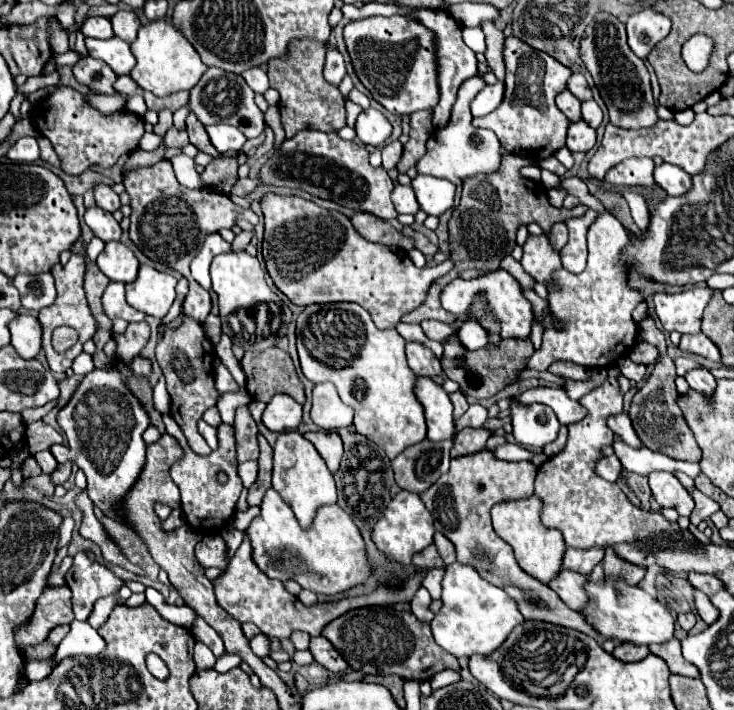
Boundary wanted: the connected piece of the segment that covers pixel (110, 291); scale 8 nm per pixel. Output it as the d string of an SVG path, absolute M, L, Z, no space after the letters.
M110 282L102 296L104 312L108 318L122 318L126 322L142 322L144 314L134 310L126 298L124 298L124 284L122 282Z

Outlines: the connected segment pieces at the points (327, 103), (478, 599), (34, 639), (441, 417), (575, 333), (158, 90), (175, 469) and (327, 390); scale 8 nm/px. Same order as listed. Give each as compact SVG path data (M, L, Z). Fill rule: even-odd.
M292 40L290 42L290 52L282 58L274 58L268 62L268 78L270 78L270 88L278 90L280 94L280 116L282 116L282 126L286 130L286 138L292 138L300 130L322 130L322 132L338 132L340 128L346 126L346 112L344 112L344 96L340 94L338 86L332 86L324 80L322 68L324 68L324 56L326 56L326 44L318 40Z
M454 562L446 566L442 578L442 602L442 610L432 620L432 634L434 640L456 658L494 652L508 638L512 628L524 620L518 604L506 596L506 592L480 578L470 564Z
M46 588L36 602L34 616L30 622L16 630L16 646L22 652L26 646L36 646L46 640L48 632L60 624L70 624L74 620L70 588Z
M418 376L414 384L414 394L420 400L426 416L428 438L430 440L448 440L454 436L456 426L452 418L452 402L442 386L432 378Z
M562 178L562 186L564 190L568 190L572 196L580 198L582 204L586 204L588 208L594 208L598 212L598 218L596 222L590 226L588 230L588 264L586 264L586 270L582 274L570 274L570 272L562 272L562 270L556 270L550 284L548 284L548 304L550 304L550 314L554 314L562 324L564 324L564 330L554 330L554 328L548 328L544 330L544 342L542 342L542 348L538 352L534 352L532 358L528 358L530 362L530 368L536 368L536 370L548 370L552 362L556 360L562 360L562 362L574 362L574 364L580 364L580 366L586 366L586 368L608 368L610 364L616 362L616 358L620 358L622 354L626 354L634 344L636 344L636 336L638 336L638 328L636 324L632 322L632 310L636 308L636 304L640 302L642 294L638 290L634 290L630 284L628 284L628 278L626 278L626 272L624 272L624 264L620 260L620 252L622 248L630 242L628 240L628 232L626 228L600 204L600 200L596 200L586 184L580 180L580 178Z
M156 20L148 22L138 30L138 38L130 44L132 54L136 56L136 66L130 70L130 76L134 76L136 84L142 90L152 92L154 96L168 96L180 90L190 90L198 84L202 74L208 70L208 66L200 60L198 52L192 48L190 42L168 22Z
M164 414L164 426L166 426L166 432L174 438L178 438L178 444L182 446L184 450L184 456L182 460L178 460L172 468L170 468L170 476L174 480L174 484L180 488L180 494L182 494L182 510L184 510L184 516L186 516L186 522L202 522L202 526L208 526L208 524L226 524L230 522L232 514L236 512L236 502L240 498L240 492L242 492L242 482L238 478L238 472L236 472L236 450L234 450L234 428L228 426L228 424L220 424L218 426L218 432L220 432L220 442L218 442L218 450L214 450L212 454L208 456L196 456L188 444L186 444L186 438L180 430L180 426L172 420L170 414ZM218 472L224 472L228 476L228 480L224 484L218 482Z
M322 382L312 392L312 422L322 430L338 430L352 424L352 408L346 406L334 384Z

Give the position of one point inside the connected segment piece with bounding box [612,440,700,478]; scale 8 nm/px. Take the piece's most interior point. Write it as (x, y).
(642, 460)

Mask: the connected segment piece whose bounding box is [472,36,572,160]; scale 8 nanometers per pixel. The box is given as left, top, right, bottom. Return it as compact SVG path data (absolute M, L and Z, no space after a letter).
M514 36L504 42L504 64L506 90L502 104L488 116L474 118L472 124L476 128L490 128L508 152L522 152L534 156L534 160L554 156L560 148L564 148L566 130L570 126L570 120L554 104L554 98L566 88L566 82L572 76L570 68L562 66L552 56L526 46Z

